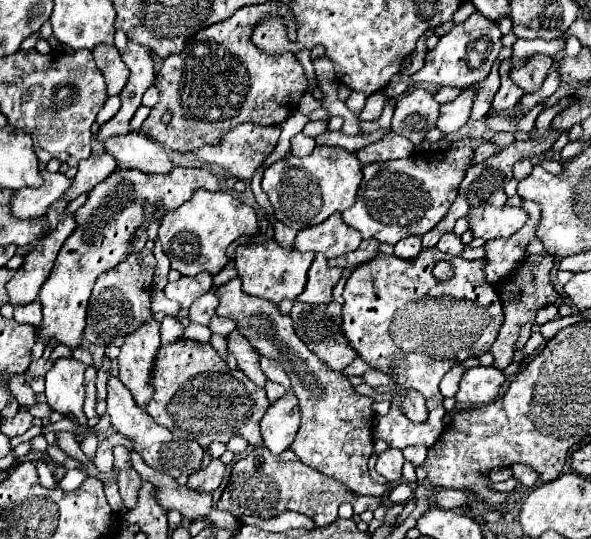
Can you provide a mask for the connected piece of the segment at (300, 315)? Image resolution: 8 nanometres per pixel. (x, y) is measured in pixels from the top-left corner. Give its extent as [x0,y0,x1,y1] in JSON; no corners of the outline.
[291,302,355,370]

